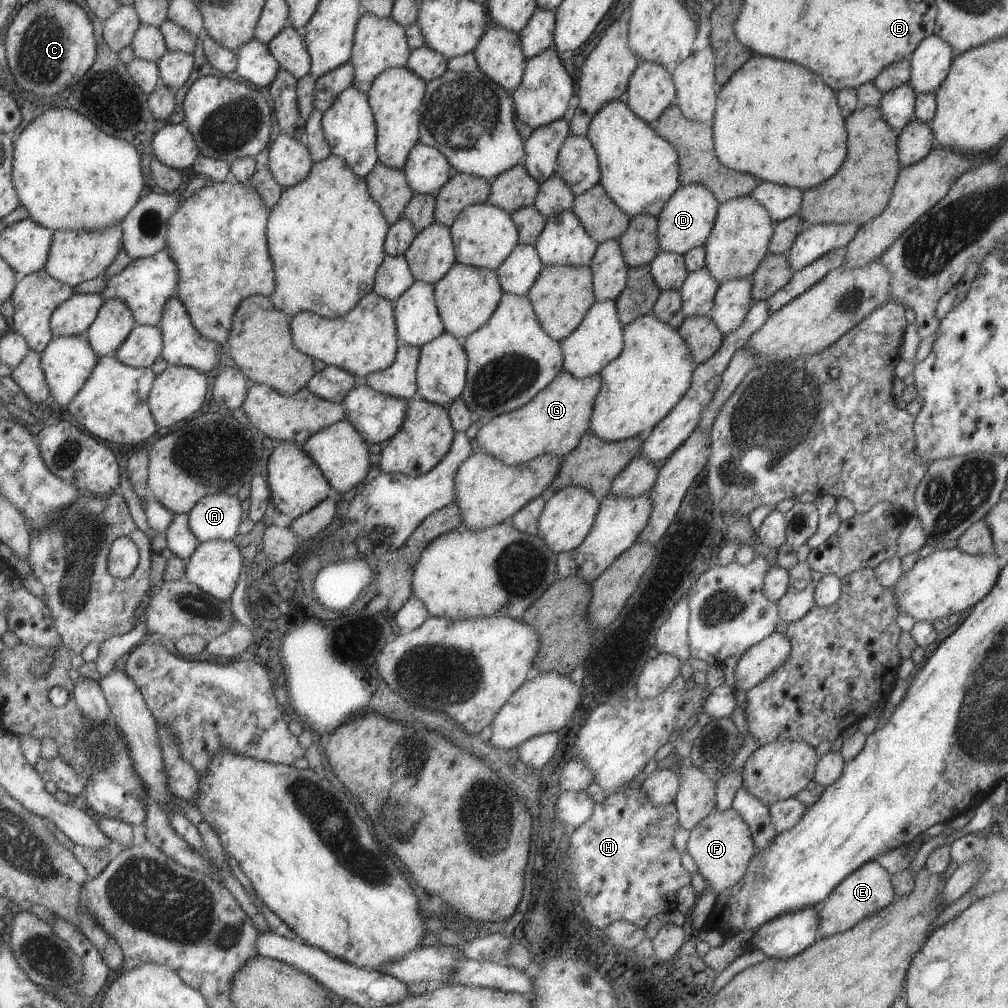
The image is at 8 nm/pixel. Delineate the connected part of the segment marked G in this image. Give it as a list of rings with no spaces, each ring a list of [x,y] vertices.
[[[561,369],[555,378],[535,394],[529,402],[511,412],[506,412],[484,422],[476,433],[477,446],[482,452],[498,458],[501,463],[508,465],[521,464],[534,459],[536,456],[547,454],[563,458],[579,444],[581,435],[589,430],[593,401],[600,388],[601,377],[599,373],[580,379]]]

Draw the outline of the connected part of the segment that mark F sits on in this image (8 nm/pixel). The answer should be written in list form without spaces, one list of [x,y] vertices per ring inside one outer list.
[[[731,807],[721,812],[713,810],[713,812],[709,813],[703,820],[700,820],[693,826],[689,831],[686,852],[694,860],[697,866],[696,871],[703,876],[706,886],[711,888],[717,896],[717,894],[731,888],[731,886],[737,884],[737,882],[743,878],[747,865],[756,850],[750,835],[749,827],[743,822],[739,813]]]

